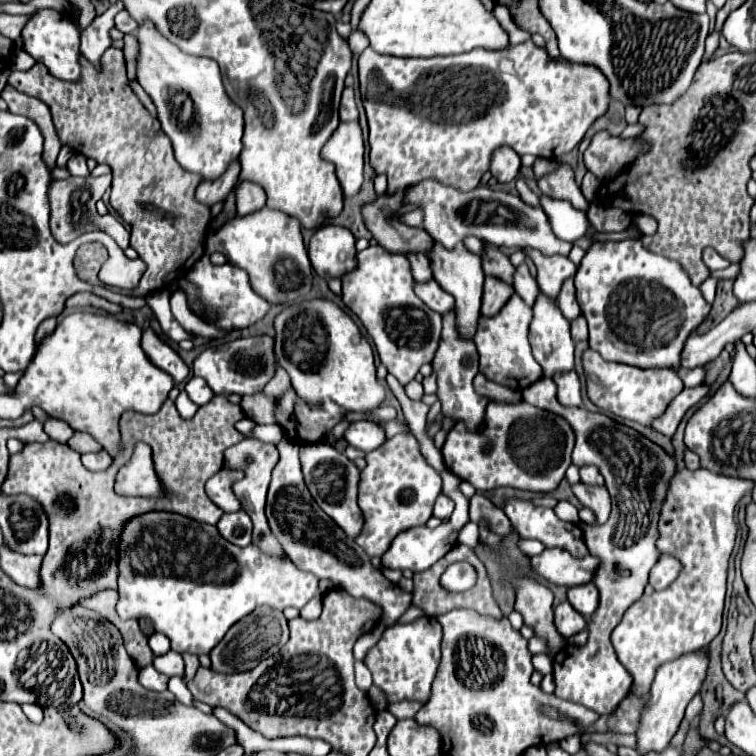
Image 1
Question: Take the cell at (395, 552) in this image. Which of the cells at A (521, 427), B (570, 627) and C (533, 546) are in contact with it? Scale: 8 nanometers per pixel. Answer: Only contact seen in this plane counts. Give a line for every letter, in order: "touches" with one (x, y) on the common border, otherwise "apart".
A: touches (453, 473)
B: apart
C: apart

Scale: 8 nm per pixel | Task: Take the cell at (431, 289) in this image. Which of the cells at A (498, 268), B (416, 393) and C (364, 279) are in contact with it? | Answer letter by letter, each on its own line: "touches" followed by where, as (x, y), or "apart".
A: apart
B: apart
C: touches (425, 302)

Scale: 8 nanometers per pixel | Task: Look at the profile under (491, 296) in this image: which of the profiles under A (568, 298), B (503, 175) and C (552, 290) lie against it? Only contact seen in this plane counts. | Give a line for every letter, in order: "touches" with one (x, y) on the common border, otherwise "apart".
A: apart
B: apart
C: apart

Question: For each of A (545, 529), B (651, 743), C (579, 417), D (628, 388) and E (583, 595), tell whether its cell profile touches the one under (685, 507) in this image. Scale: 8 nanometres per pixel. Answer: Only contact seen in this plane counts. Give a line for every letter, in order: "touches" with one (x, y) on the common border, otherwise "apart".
A: apart
B: touches (673, 660)
C: touches (614, 647)
D: apart
E: apart

